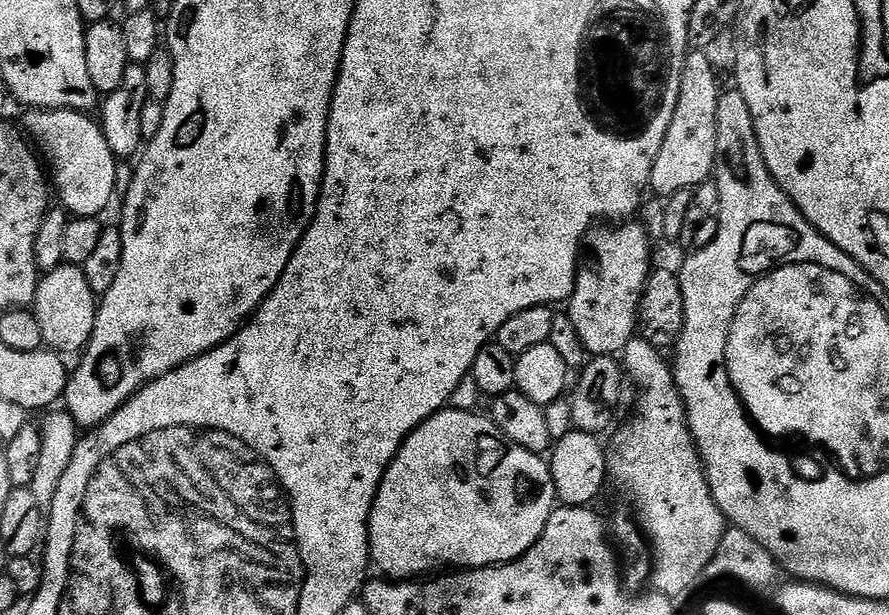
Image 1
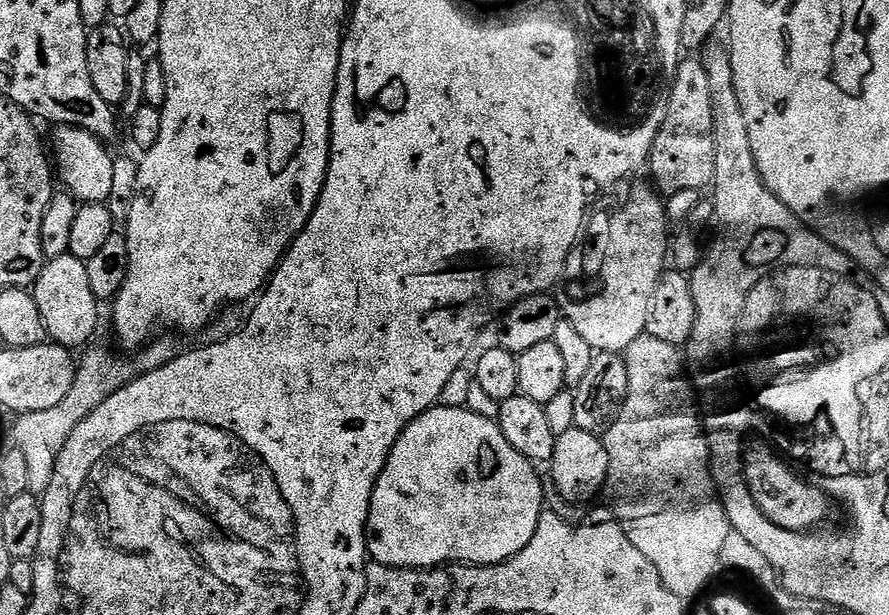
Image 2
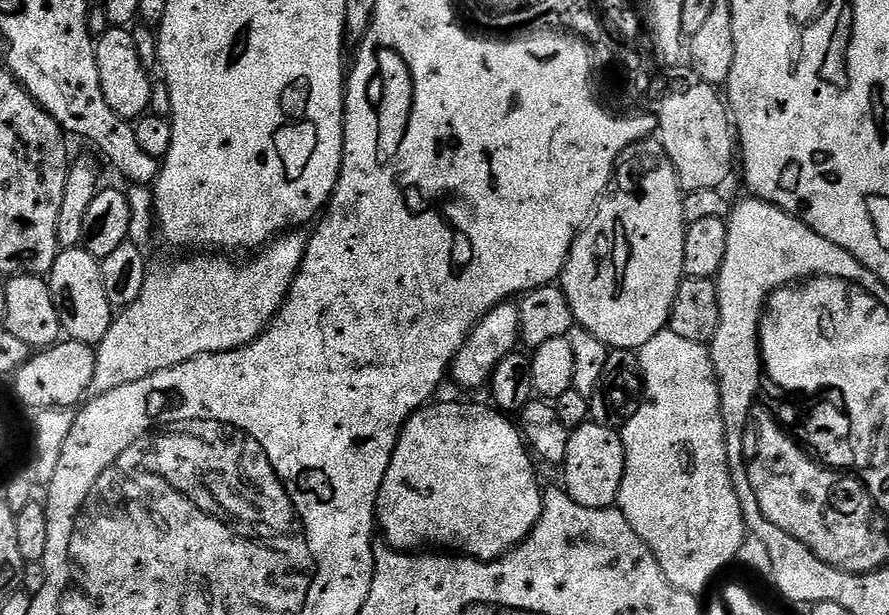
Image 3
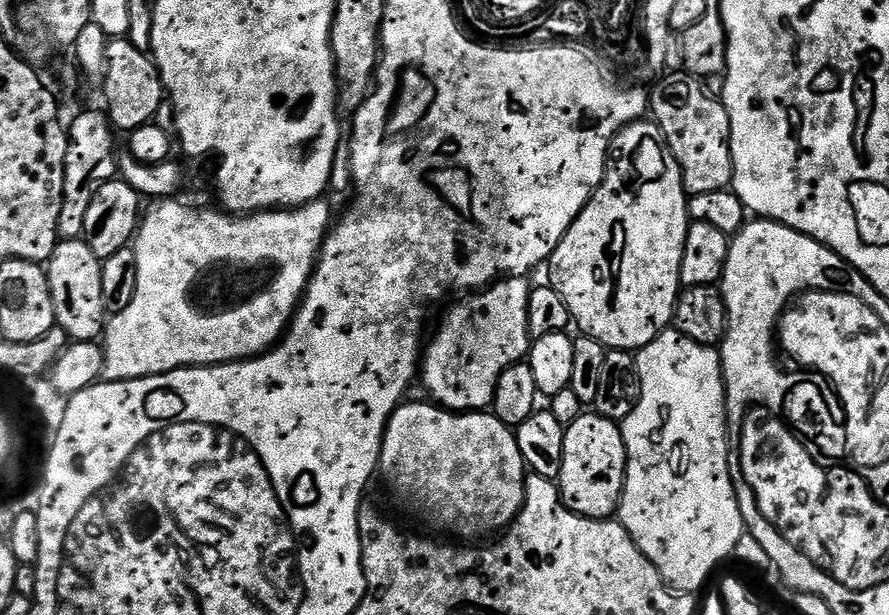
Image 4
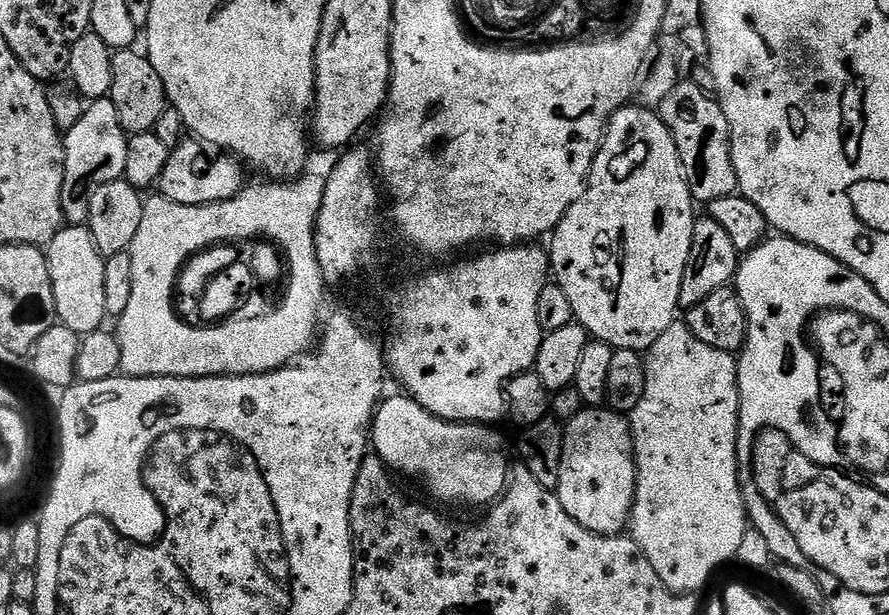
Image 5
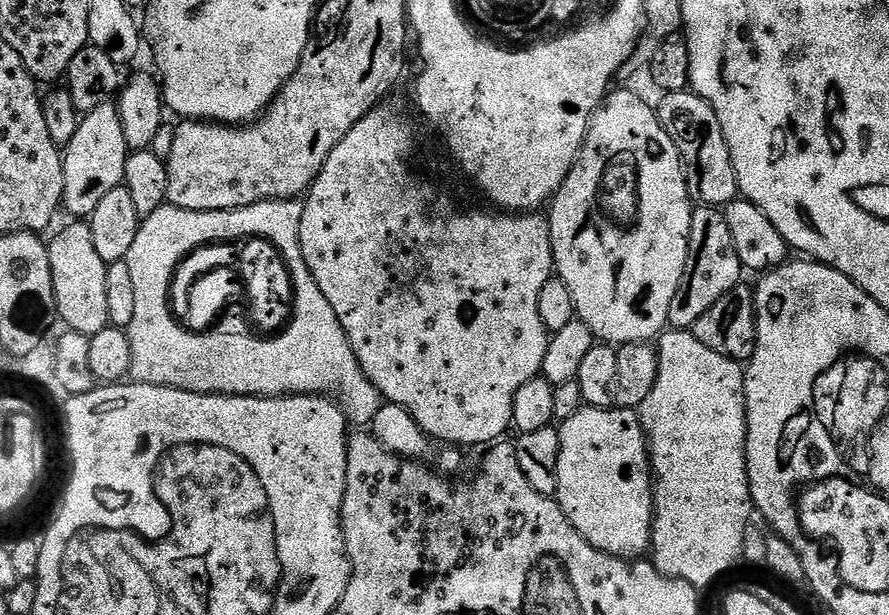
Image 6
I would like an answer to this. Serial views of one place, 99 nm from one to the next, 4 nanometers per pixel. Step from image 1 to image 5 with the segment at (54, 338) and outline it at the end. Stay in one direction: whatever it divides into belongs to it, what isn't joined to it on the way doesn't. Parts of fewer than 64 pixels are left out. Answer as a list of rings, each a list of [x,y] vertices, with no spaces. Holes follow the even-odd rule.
[[[64,226],[46,246],[50,282],[54,286],[54,306],[56,319],[61,324],[70,326],[70,330],[87,334],[101,331],[103,320],[106,320],[106,266],[105,257],[101,256],[98,246],[94,246],[94,238],[84,226]]]

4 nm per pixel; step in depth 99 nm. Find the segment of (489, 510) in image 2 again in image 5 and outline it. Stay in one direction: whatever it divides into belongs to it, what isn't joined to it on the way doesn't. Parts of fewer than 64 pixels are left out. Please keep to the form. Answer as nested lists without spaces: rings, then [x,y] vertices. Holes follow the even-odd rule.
[[[407,394],[381,399],[372,417],[370,444],[393,473],[417,480],[444,504],[469,504],[483,509],[496,503],[510,479],[510,459],[504,440],[492,426],[455,424],[430,414]]]

